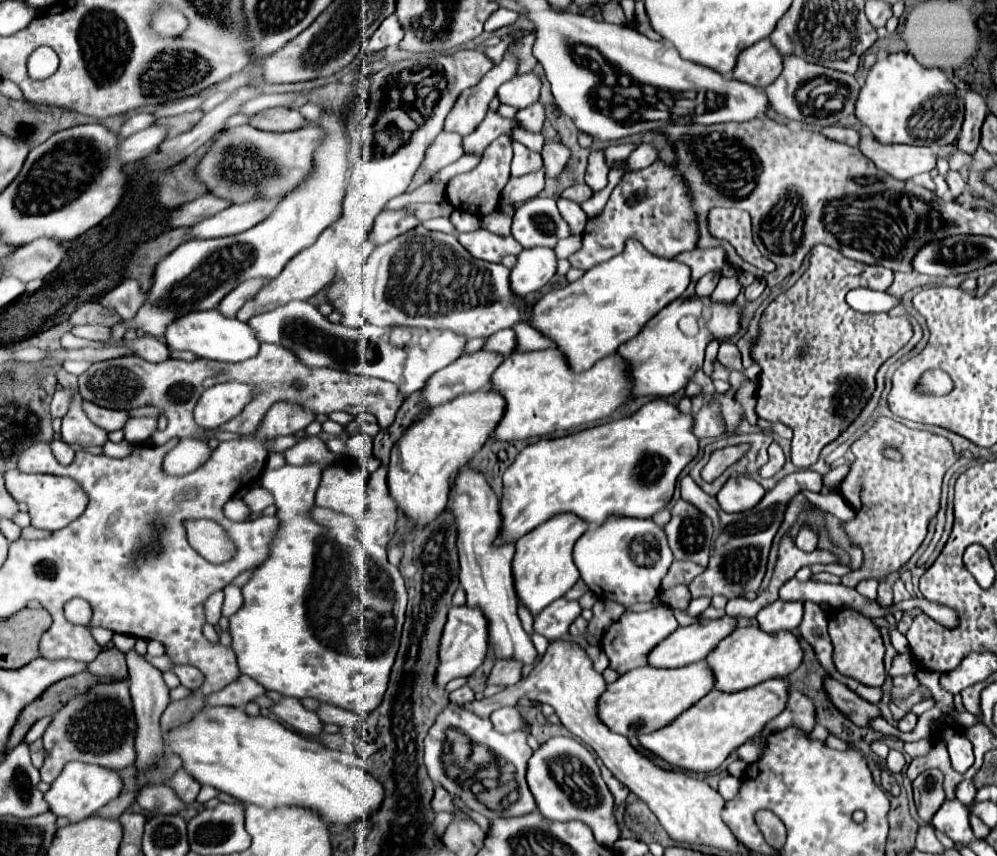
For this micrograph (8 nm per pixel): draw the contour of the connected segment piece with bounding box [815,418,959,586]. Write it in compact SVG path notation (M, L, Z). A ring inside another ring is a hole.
M879 418L875 426L851 446L851 450L855 460L839 484L839 494L855 510L855 517L843 522L843 530L853 544L857 542L857 546L861 546L863 564L841 578L827 572L815 576L817 580L845 586L857 586L861 580L869 578L881 582L909 562L927 536L929 520L939 510L944 475L959 458L953 444L947 438L941 438L941 434L913 430L891 418ZM887 448L897 450L901 460L887 458Z

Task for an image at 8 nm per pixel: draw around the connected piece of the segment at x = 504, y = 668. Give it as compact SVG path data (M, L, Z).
M497 660L491 674L487 676L487 684L513 686L521 680L521 662L517 660Z

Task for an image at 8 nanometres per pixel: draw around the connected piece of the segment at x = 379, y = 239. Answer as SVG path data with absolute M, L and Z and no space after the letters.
M403 208L397 210L397 212L381 212L377 216L377 222L373 224L373 230L369 232L367 240L371 244L375 244L375 246L377 244L385 244L385 242L393 240L395 236L405 234L407 230L415 228L417 224L419 224L419 220L409 216Z

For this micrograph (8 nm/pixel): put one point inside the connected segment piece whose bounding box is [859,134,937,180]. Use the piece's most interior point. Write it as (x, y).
(902, 162)

